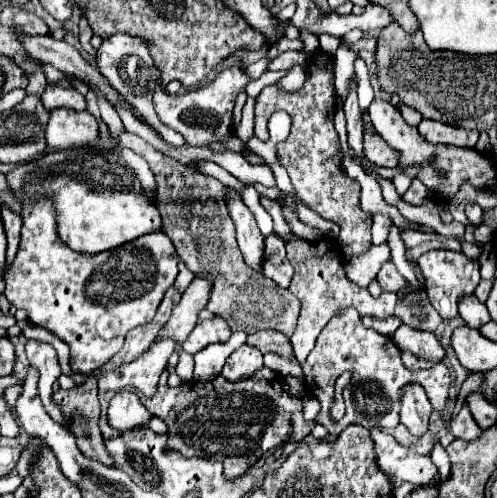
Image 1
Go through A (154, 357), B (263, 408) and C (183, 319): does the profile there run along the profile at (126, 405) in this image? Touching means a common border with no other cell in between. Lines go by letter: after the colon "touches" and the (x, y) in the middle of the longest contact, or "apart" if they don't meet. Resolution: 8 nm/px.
A: touches (126, 388)
B: touches (147, 409)
C: apart

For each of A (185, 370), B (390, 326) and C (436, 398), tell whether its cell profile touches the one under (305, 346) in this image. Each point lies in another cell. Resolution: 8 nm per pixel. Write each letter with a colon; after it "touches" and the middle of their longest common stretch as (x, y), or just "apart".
A: apart
B: touches (377, 318)
C: touches (327, 323)

